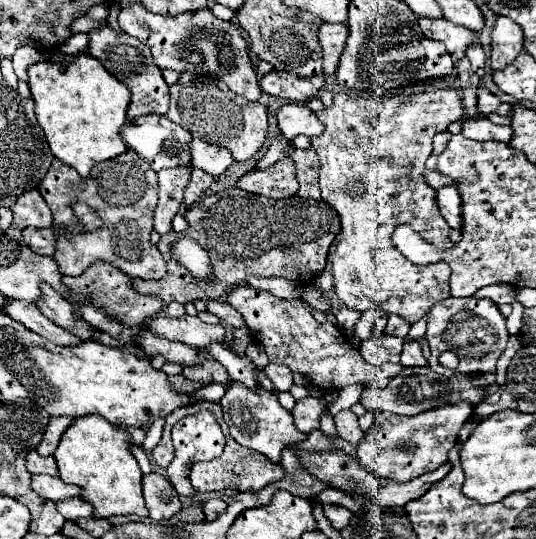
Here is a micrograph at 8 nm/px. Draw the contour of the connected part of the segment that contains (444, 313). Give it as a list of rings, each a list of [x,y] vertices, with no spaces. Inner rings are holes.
[[[448,296],[428,312],[426,340],[432,350],[428,366],[444,378],[450,378],[456,372],[496,372],[496,360],[504,352],[508,338],[510,334],[506,330],[506,318],[500,314],[498,306],[492,304],[492,300],[474,296],[472,298]],[[442,352],[454,352],[460,358],[456,370],[448,370],[438,362]]]

